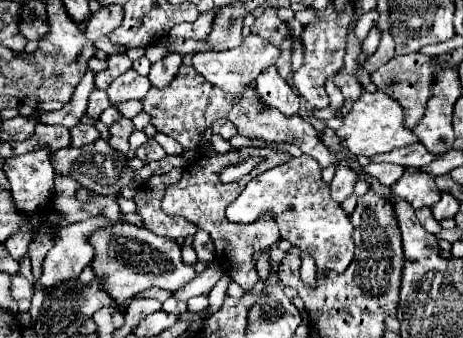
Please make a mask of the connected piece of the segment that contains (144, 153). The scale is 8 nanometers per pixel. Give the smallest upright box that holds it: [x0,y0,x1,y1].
[137,138,167,162]

